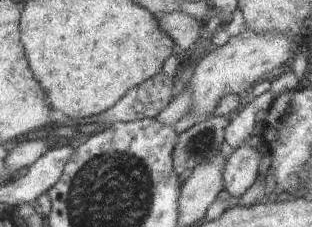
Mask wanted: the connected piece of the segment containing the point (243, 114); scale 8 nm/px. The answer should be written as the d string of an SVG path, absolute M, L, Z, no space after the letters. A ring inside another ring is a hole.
M262 96L243 106L226 129L226 142L236 149L245 146L249 137L255 133L257 113L261 109L268 109L269 104L267 96Z

